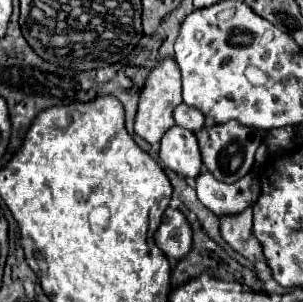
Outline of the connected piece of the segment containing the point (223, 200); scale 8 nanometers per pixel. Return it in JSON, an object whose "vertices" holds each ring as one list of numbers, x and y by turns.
{"vertices":[[208,171,198,175,196,179,196,195,200,203,216,215,240,213,242,209,254,205,258,191,258,179,252,175,246,175,232,185,214,179]]}

